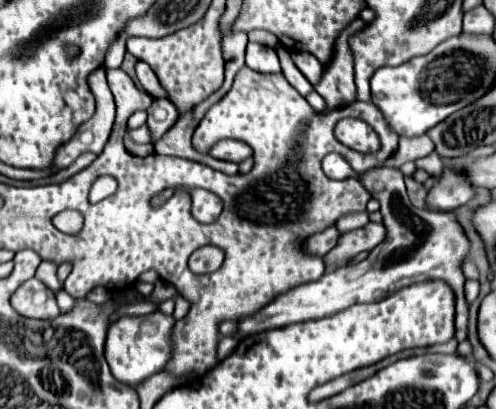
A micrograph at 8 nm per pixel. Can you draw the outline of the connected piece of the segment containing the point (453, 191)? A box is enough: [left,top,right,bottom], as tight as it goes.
[427,169,475,211]

